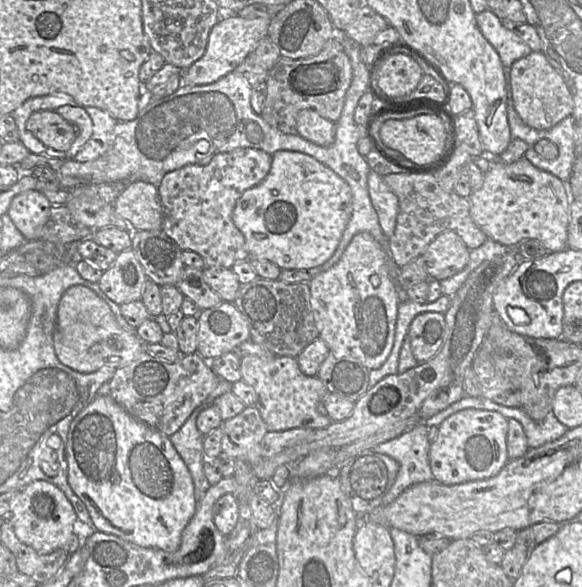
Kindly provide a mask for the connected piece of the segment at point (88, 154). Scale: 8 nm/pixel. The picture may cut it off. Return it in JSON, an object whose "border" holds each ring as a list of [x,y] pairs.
{"border":[[[92,106],[84,108],[92,119],[93,132],[90,139],[74,157],[75,161],[82,163],[93,161],[104,155],[113,145],[117,125],[123,123],[100,108]]]}

